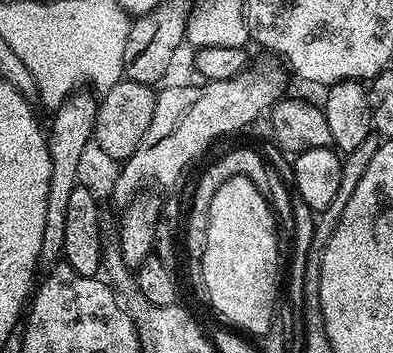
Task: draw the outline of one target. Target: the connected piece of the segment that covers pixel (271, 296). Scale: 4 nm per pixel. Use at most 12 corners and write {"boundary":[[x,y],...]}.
{"boundary":[[229,177],[209,205],[203,287],[263,337],[281,232],[268,196]]}

